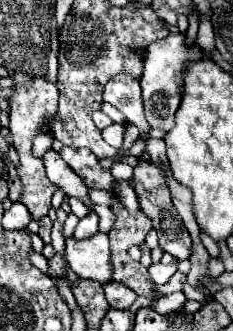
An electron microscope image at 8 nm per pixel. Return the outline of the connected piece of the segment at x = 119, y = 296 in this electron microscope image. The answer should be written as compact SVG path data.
M118 281L106 283L104 285L104 295L106 295L106 301L110 303L110 307L120 309L120 311L130 309L130 305L136 301L136 293L130 287L126 287Z

